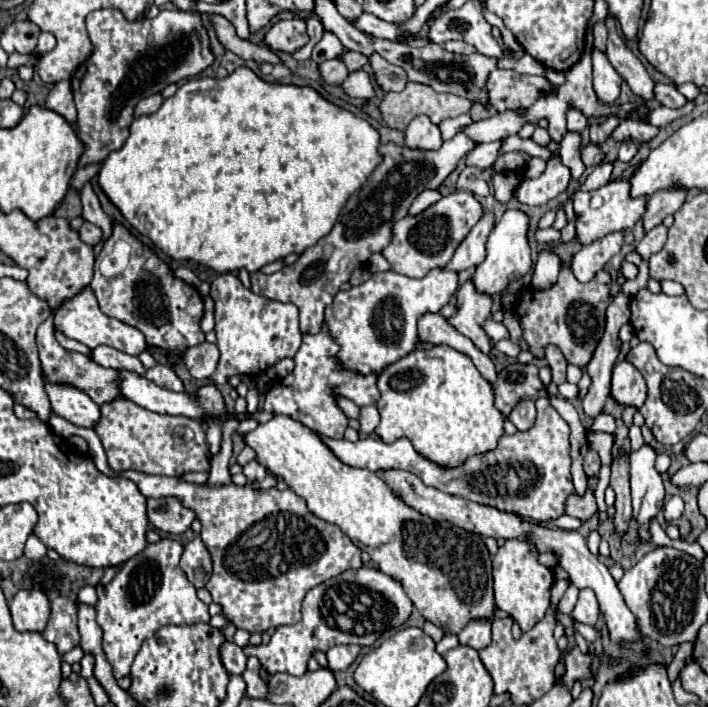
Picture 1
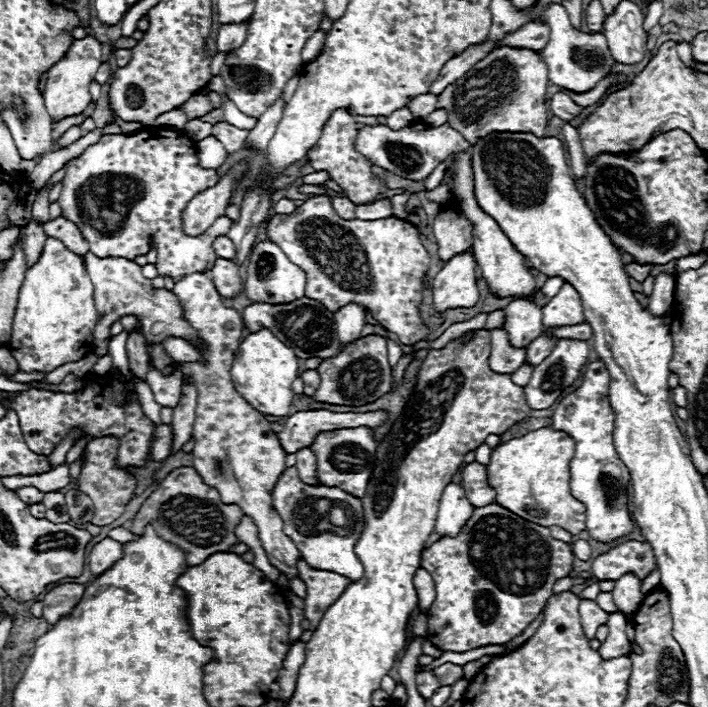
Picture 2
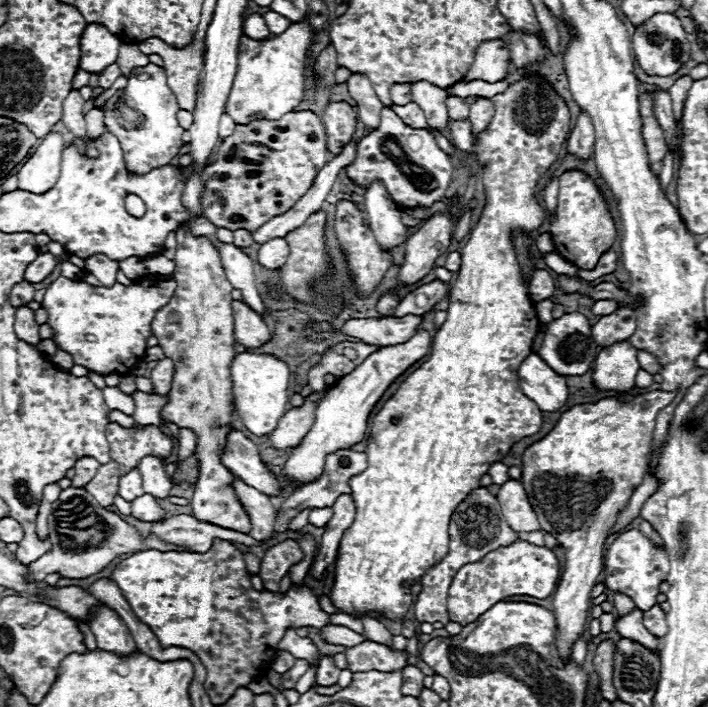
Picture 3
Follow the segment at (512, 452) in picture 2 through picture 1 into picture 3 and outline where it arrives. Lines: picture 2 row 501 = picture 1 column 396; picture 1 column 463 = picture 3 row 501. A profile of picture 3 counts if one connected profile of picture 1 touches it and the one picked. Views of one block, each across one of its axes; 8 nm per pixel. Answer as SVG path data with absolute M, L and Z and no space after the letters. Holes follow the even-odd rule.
M648 392L632 400L602 398L596 404L578 404L566 410L558 424L538 442L528 446L522 454L522 486L526 490L528 502L536 512L538 524L544 532L552 534L566 552L564 572L554 590L554 618L558 624L558 648L564 656L570 654L572 642L584 632L590 610L590 590L594 588L602 568L604 568L604 542L614 528L618 514L626 508L632 492L642 484L648 454L652 446L654 420L658 410L674 400L674 392Z

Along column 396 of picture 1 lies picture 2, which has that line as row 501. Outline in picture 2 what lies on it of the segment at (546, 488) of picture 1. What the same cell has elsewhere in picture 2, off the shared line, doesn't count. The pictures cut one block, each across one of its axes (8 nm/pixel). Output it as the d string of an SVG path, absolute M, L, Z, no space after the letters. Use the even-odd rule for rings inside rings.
M448 484L442 492L436 512L434 532L442 536L458 536L462 526L470 520L474 506L466 498L466 490L460 484Z

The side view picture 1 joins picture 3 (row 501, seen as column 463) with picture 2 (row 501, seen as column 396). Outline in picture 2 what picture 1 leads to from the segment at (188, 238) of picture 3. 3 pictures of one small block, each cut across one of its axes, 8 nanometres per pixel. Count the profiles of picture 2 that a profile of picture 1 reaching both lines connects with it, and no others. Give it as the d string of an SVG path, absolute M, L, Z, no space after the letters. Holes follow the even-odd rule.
M192 272L192 274L186 274L182 280L178 280L174 284L174 290L172 290L184 310L184 318L190 322L190 326L198 332L198 338L206 344L206 348L200 348L200 346L194 346L200 356L204 358L204 362L178 362L172 370L170 376L164 376L162 372L158 372L156 368L152 368L148 374L146 374L146 382L150 384L152 392L154 392L154 398L160 406L168 406L168 408L174 408L178 402L180 402L180 396L182 396L182 384L184 382L190 382L196 386L198 390L198 404L196 404L196 420L194 420L194 426L192 426L192 440L196 442L194 444L194 450L192 450L192 466L194 470L200 474L202 482L208 484L210 488L218 490L220 494L220 500L224 504L236 504L246 516L250 516L258 528L258 538L262 542L262 548L266 550L270 562L288 576L288 580L292 576L298 576L296 572L296 560L300 558L300 552L296 548L296 544L284 534L282 526L282 518L280 514L276 512L276 508L272 506L272 490L280 478L280 474L286 470L286 450L282 448L276 432L270 428L270 422L264 418L264 414L256 412L244 398L238 396L238 392L234 390L232 386L232 380L230 380L230 366L232 366L232 360L234 360L234 354L240 346L240 338L242 338L242 330L244 330L244 322L242 322L242 316L230 308L226 304L226 300L218 294L212 278L204 272Z

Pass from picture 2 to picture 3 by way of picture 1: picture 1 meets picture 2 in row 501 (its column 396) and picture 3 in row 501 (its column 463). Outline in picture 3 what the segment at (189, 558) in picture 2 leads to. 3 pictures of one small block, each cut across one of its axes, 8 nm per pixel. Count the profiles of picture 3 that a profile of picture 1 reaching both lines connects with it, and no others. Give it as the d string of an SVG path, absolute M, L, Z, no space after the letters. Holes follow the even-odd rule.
M142 494L132 502L132 516L140 522L164 522L166 510L150 494Z

